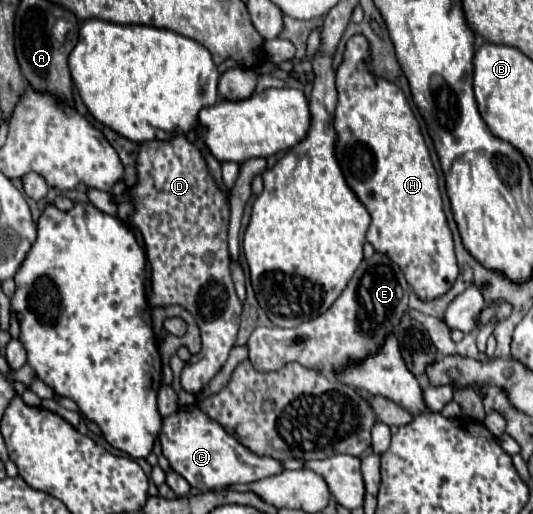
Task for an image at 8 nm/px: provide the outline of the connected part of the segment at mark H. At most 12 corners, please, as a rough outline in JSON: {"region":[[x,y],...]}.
{"region":[[369,44],[337,70],[337,160],[419,300],[459,276],[437,172]]}

